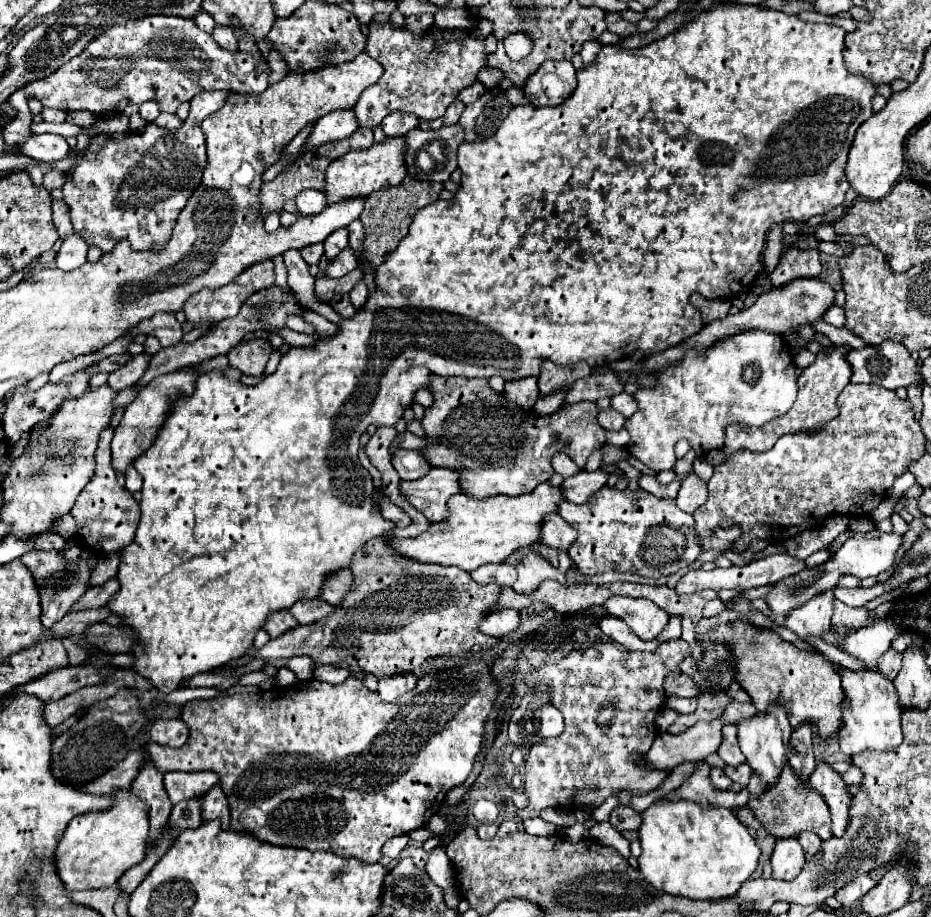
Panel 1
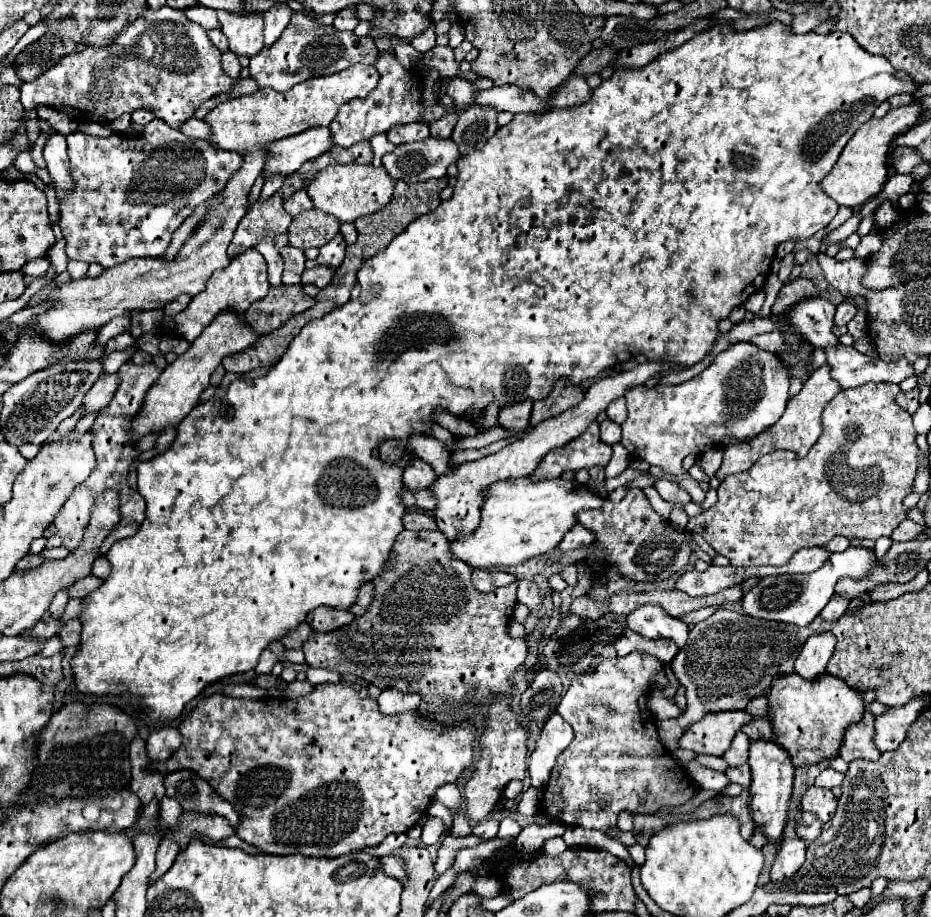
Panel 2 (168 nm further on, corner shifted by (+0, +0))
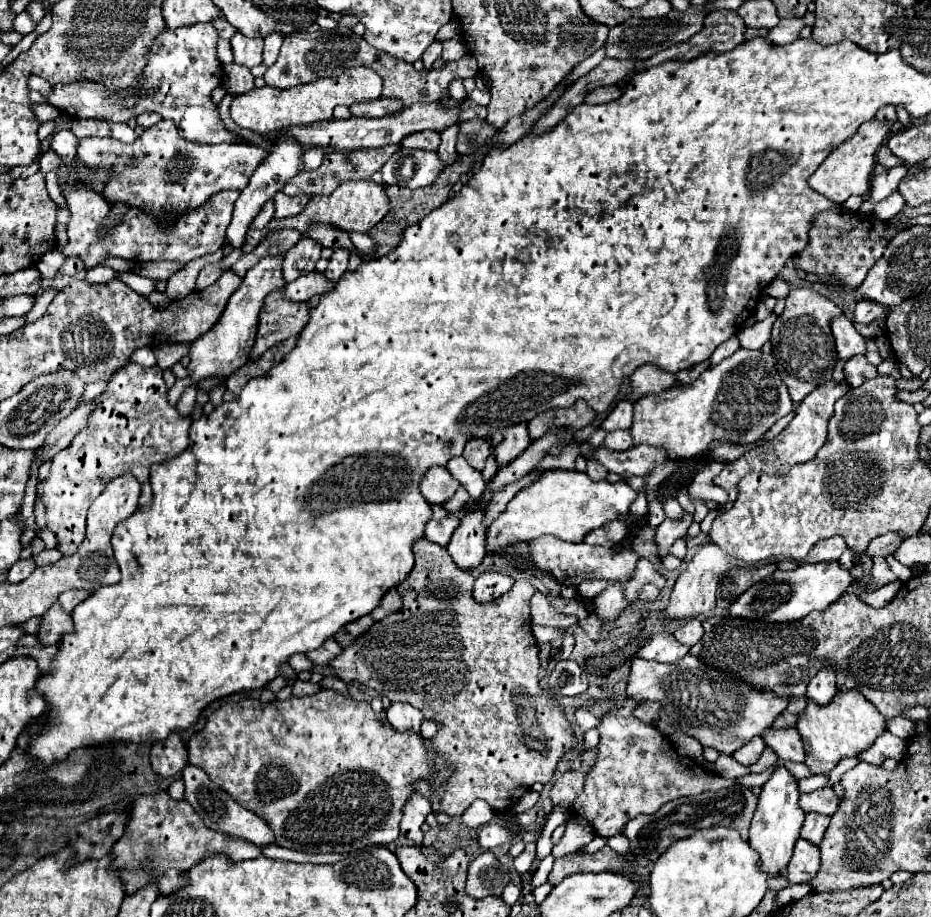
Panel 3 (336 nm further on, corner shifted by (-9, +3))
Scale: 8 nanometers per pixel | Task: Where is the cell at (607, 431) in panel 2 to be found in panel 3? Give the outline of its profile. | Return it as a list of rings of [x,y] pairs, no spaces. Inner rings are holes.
[[[613,431],[613,433],[607,433],[607,437],[605,437],[603,443],[605,443],[605,447],[615,449],[615,451],[625,451],[625,449],[633,447],[631,433],[629,431]]]

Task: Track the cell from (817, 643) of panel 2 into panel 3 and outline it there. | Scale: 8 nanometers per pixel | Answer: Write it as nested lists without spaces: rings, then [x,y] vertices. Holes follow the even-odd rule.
[[[831,667],[819,669],[817,675],[811,679],[811,683],[807,687],[807,697],[813,699],[819,705],[827,705],[833,699],[835,693],[837,693],[835,671]]]

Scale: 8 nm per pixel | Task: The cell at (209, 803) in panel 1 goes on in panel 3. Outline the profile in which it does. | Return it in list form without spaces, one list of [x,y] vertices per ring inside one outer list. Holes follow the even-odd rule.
[[[161,789],[151,795],[139,795],[135,799],[125,833],[113,847],[113,867],[121,869],[127,895],[155,881],[159,883],[159,893],[169,895],[187,883],[179,877],[181,871],[189,871],[197,861],[213,853],[223,853],[231,861],[243,861],[259,857],[261,847],[253,847],[253,843],[245,843],[243,839],[233,839],[231,835],[221,835],[205,827],[201,817],[187,801],[175,801],[169,797],[167,789]]]

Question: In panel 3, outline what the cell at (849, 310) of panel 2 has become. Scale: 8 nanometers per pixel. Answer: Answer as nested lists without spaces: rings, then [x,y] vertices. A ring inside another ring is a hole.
[[[859,301],[855,307],[855,321],[857,323],[873,323],[877,319],[885,319],[887,311],[889,311],[889,307],[885,307],[885,305]]]

